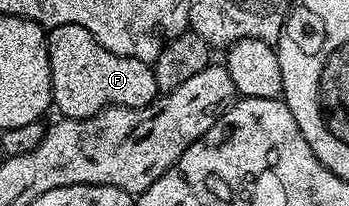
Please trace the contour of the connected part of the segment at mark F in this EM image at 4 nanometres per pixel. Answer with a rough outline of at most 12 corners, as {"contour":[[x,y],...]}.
{"contour":[[83,25],[47,35],[54,108],[86,119],[157,98],[152,66]]}

